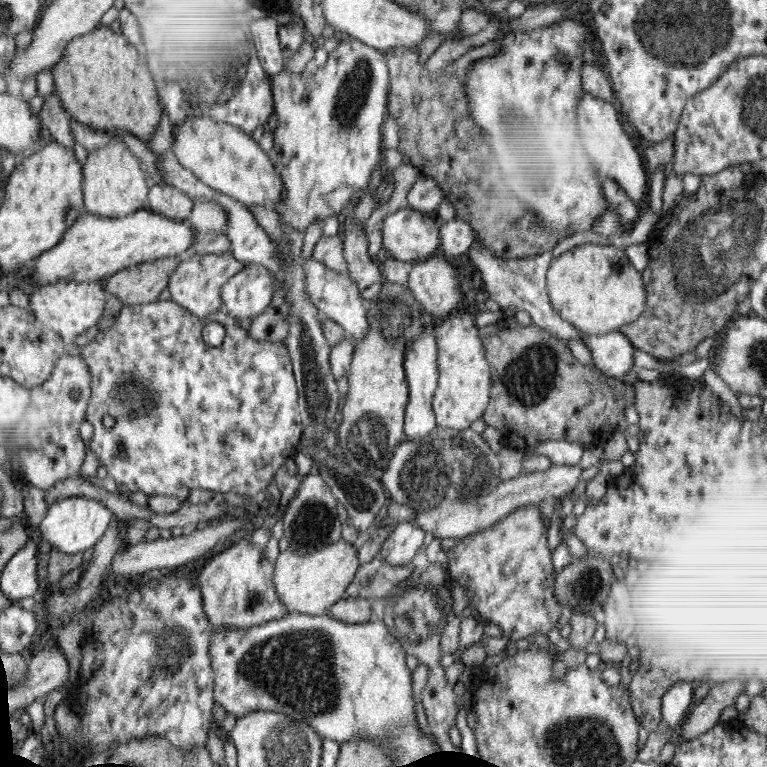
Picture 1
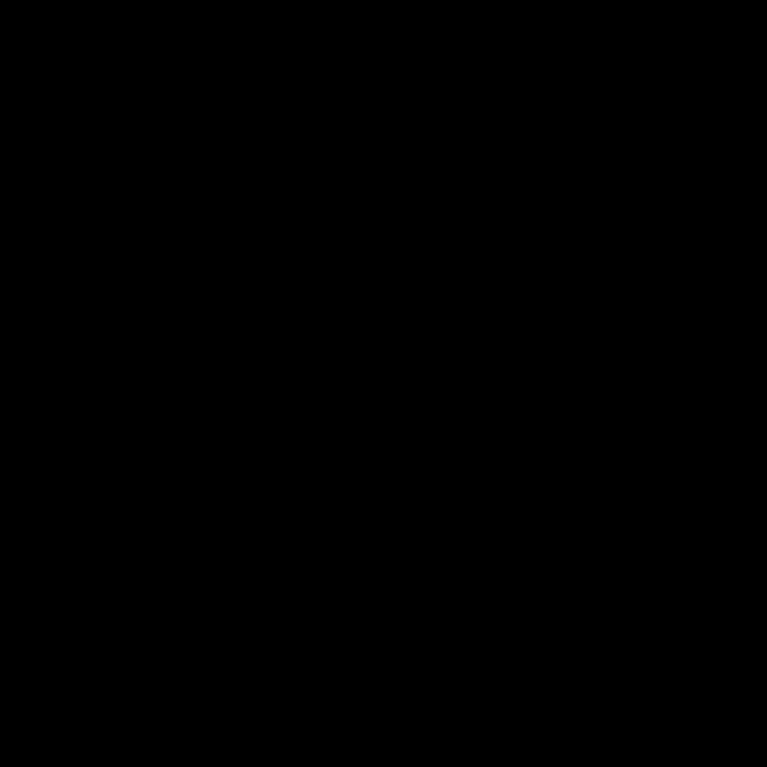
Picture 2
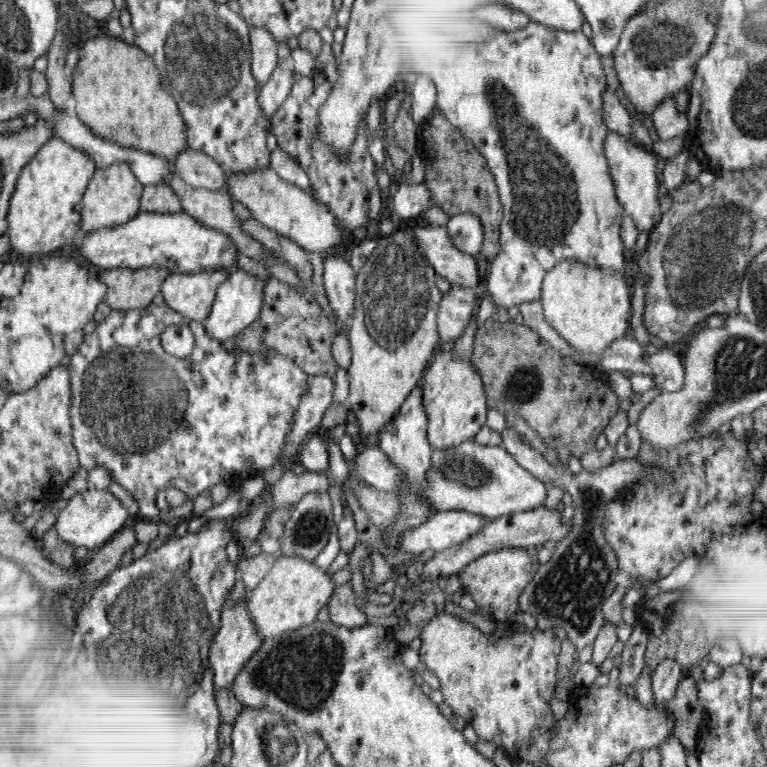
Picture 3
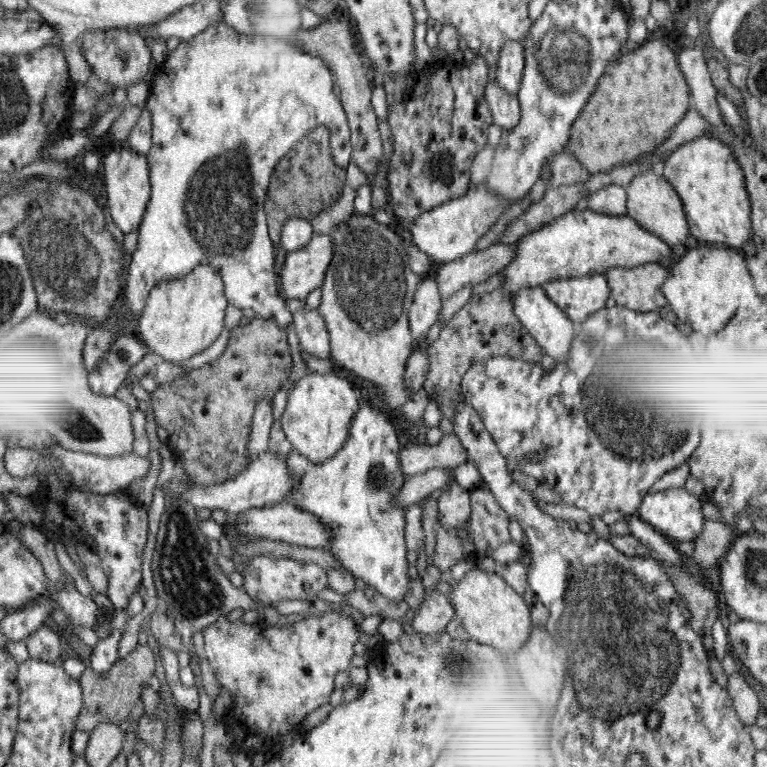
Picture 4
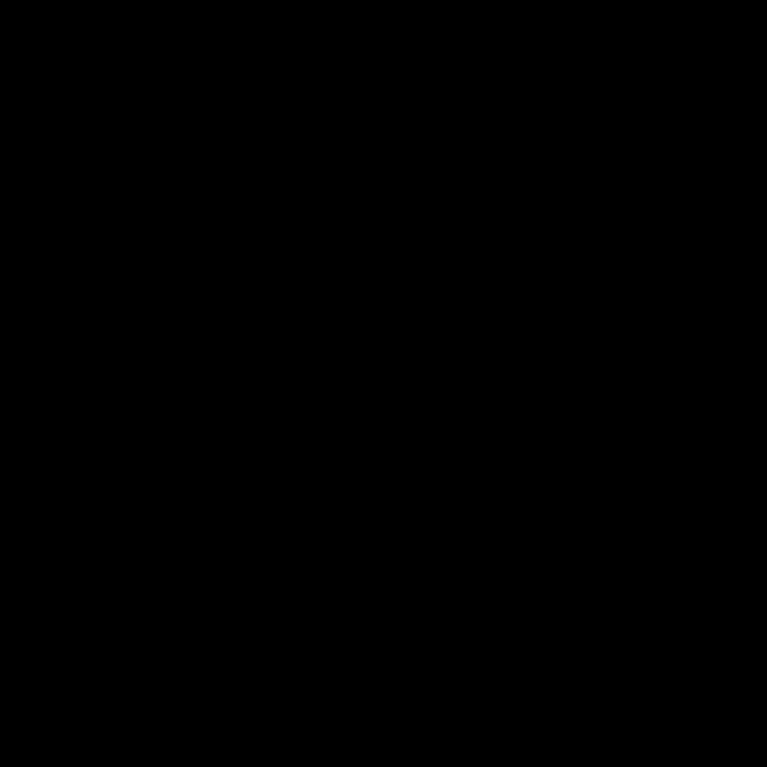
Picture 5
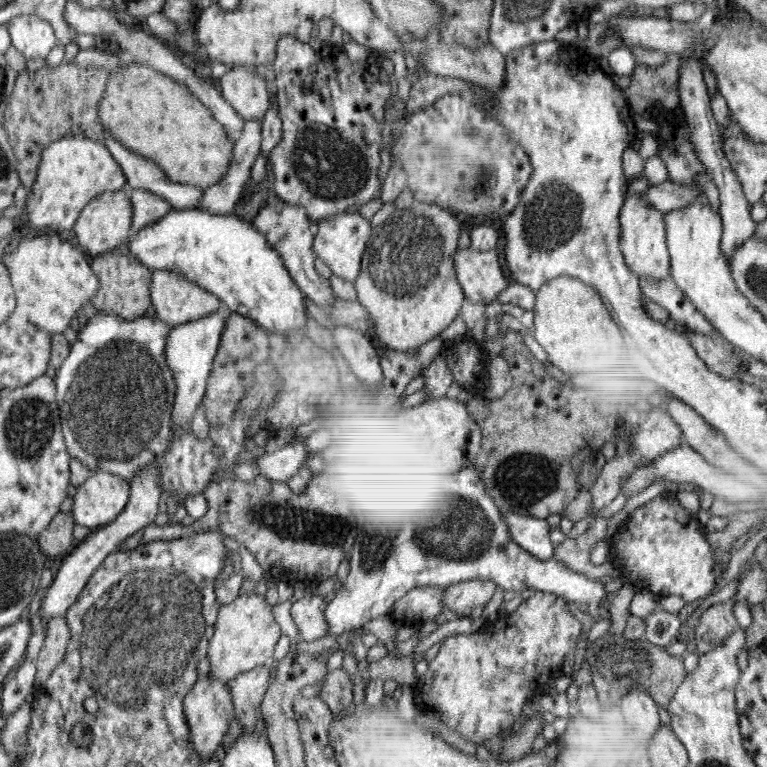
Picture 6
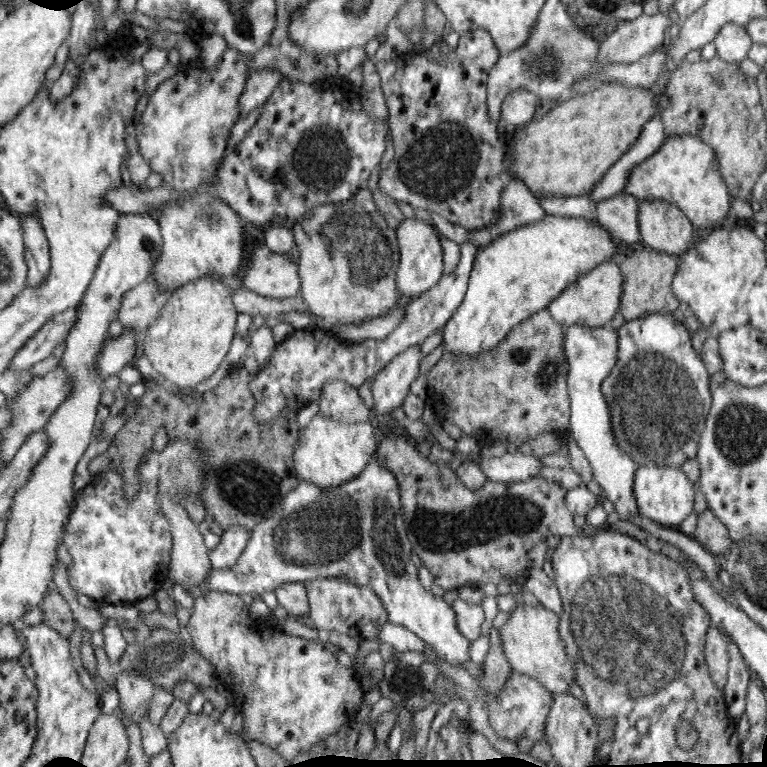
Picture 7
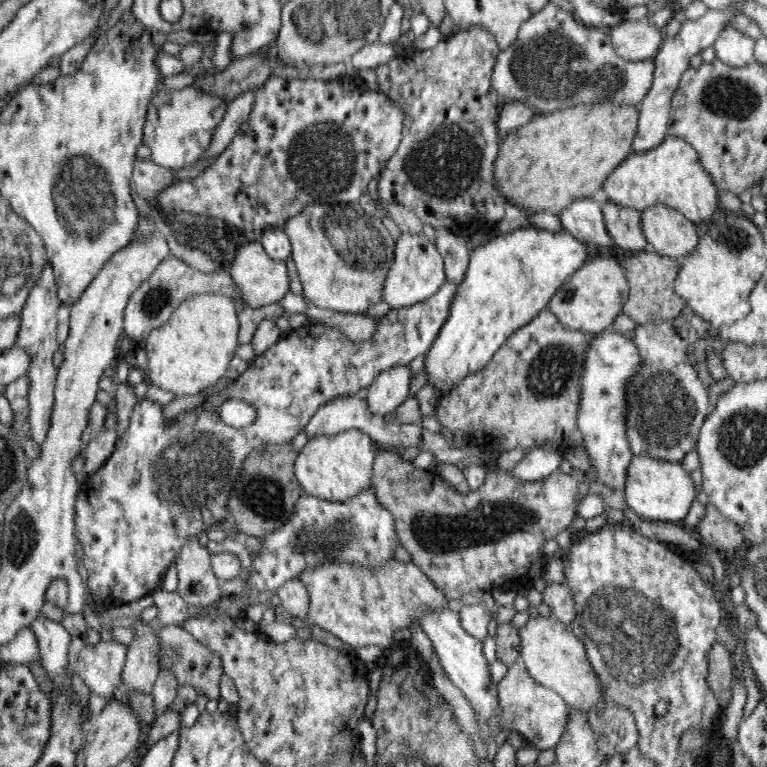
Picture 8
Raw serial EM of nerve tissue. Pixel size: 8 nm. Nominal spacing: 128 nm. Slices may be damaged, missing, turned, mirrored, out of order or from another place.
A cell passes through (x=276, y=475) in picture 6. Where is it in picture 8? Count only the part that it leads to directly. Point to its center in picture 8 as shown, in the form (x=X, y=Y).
(x=537, y=465)

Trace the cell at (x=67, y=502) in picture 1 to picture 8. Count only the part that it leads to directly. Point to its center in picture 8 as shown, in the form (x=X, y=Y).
(x=658, y=490)

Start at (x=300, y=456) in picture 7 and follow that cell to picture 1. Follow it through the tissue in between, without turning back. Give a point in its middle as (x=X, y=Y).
(x=462, y=395)

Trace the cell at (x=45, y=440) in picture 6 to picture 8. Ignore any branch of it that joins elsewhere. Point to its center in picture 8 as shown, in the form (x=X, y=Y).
(x=758, y=452)

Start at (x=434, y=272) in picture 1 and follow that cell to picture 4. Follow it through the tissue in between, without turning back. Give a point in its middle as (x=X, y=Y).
(x=310, y=327)

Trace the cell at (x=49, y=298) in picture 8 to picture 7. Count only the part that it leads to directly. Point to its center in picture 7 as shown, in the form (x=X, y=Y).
(x=38, y=254)

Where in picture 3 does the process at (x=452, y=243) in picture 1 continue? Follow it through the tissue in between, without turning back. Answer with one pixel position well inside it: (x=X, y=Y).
(x=465, y=233)

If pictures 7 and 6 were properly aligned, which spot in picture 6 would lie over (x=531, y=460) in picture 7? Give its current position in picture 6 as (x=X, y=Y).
(x=235, y=460)

